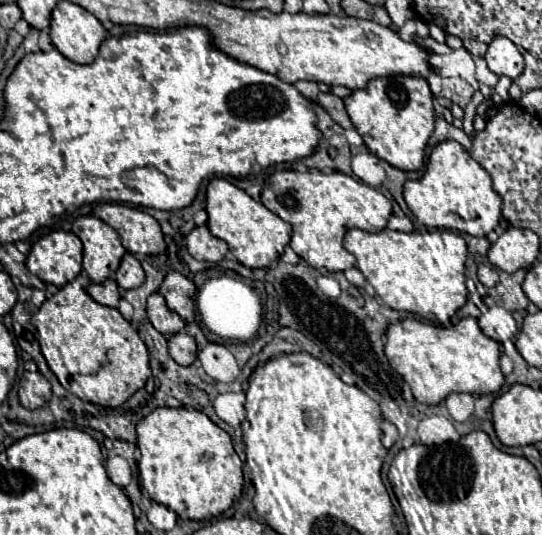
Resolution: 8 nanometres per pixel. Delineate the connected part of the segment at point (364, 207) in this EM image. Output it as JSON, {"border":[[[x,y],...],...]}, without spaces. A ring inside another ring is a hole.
{"border":[[[277,171],[273,173],[263,191],[261,191],[261,203],[269,209],[275,211],[275,215],[279,215],[283,221],[287,221],[293,227],[291,233],[291,249],[311,267],[321,269],[325,267],[327,271],[345,271],[347,267],[355,265],[353,255],[343,247],[343,235],[347,233],[347,229],[363,229],[369,233],[379,233],[387,227],[387,219],[391,215],[391,201],[377,191],[375,187],[353,179],[351,175],[345,173],[321,173],[321,171],[305,171],[305,173],[297,173],[297,171]]]}

